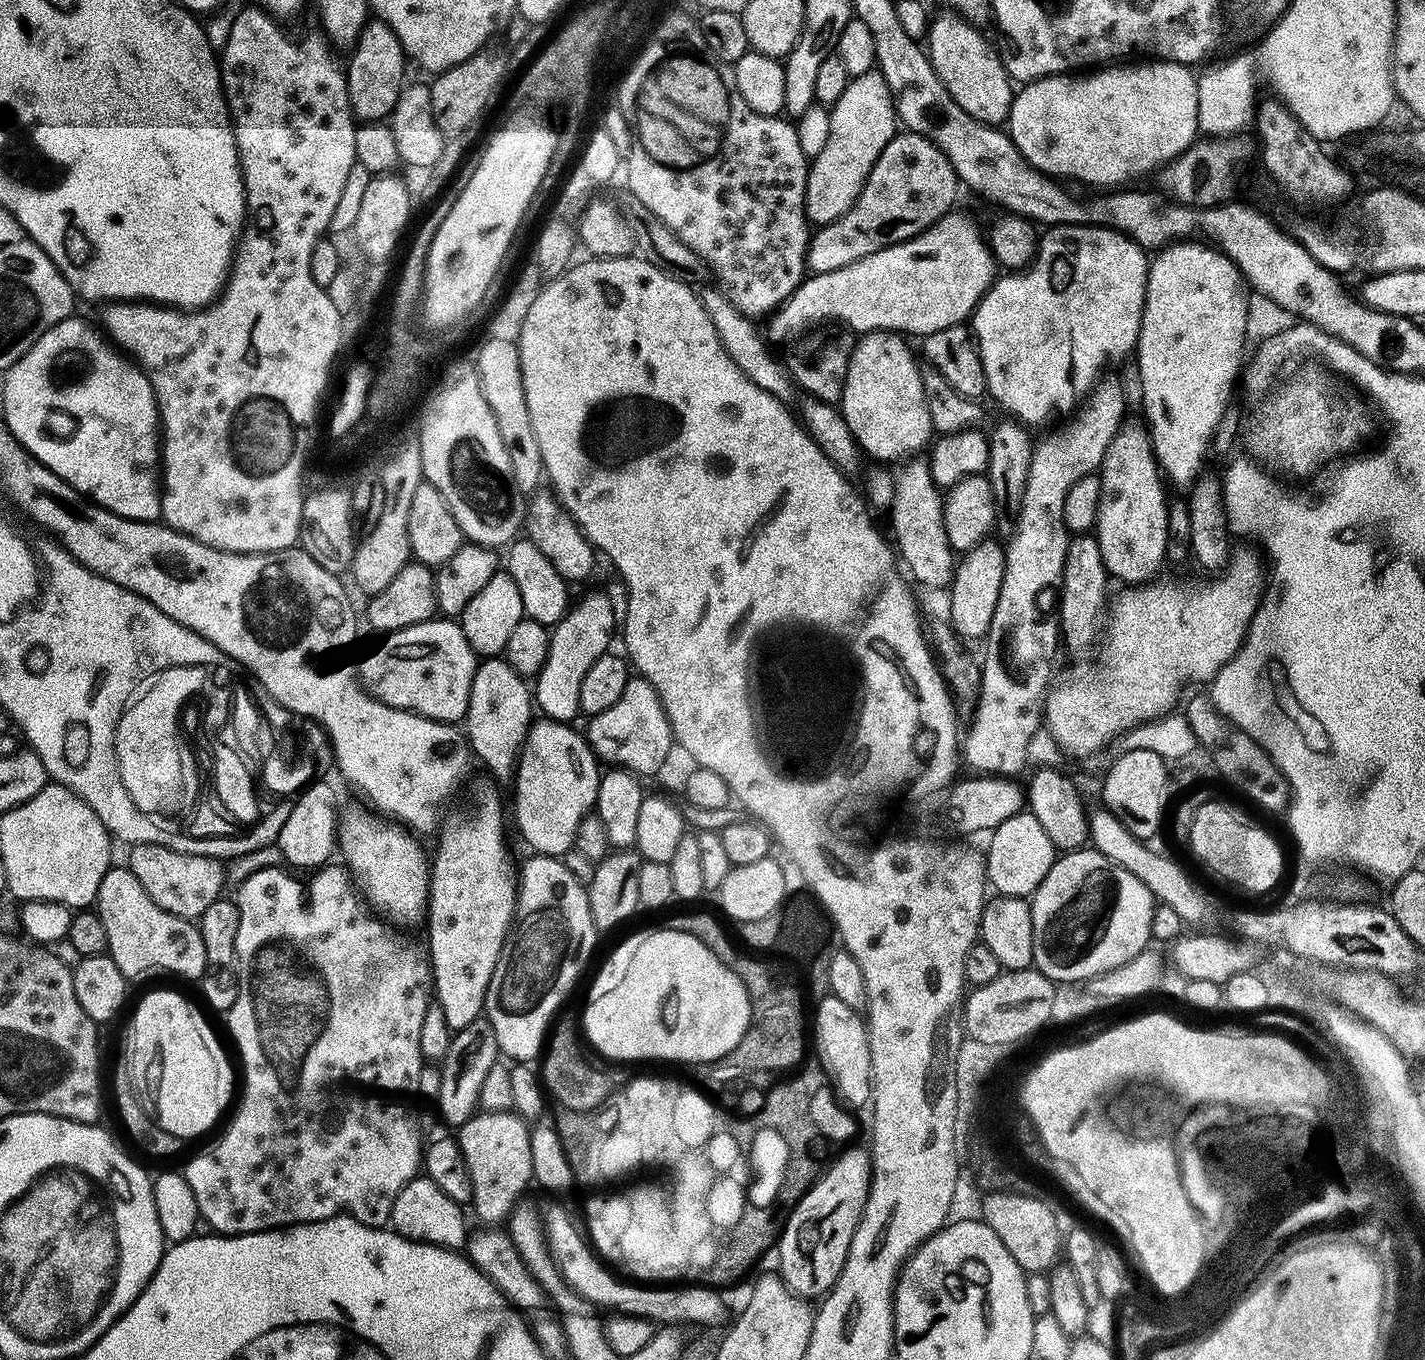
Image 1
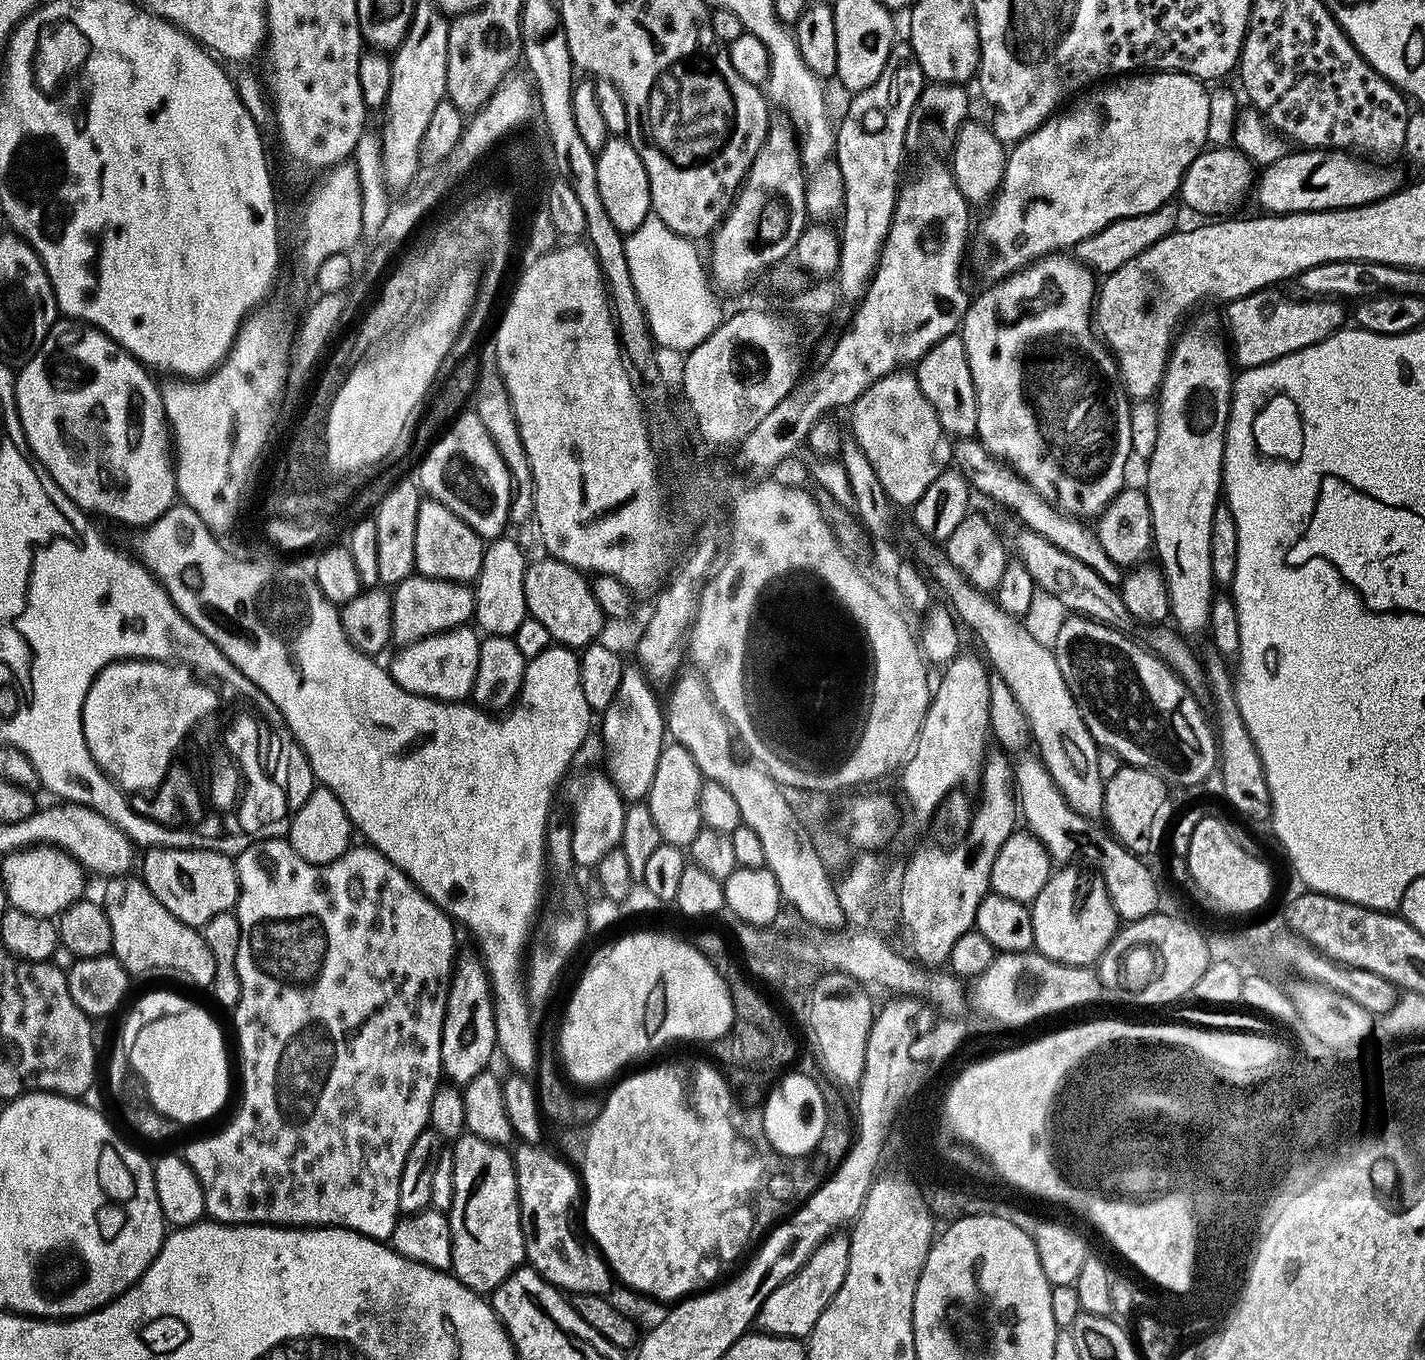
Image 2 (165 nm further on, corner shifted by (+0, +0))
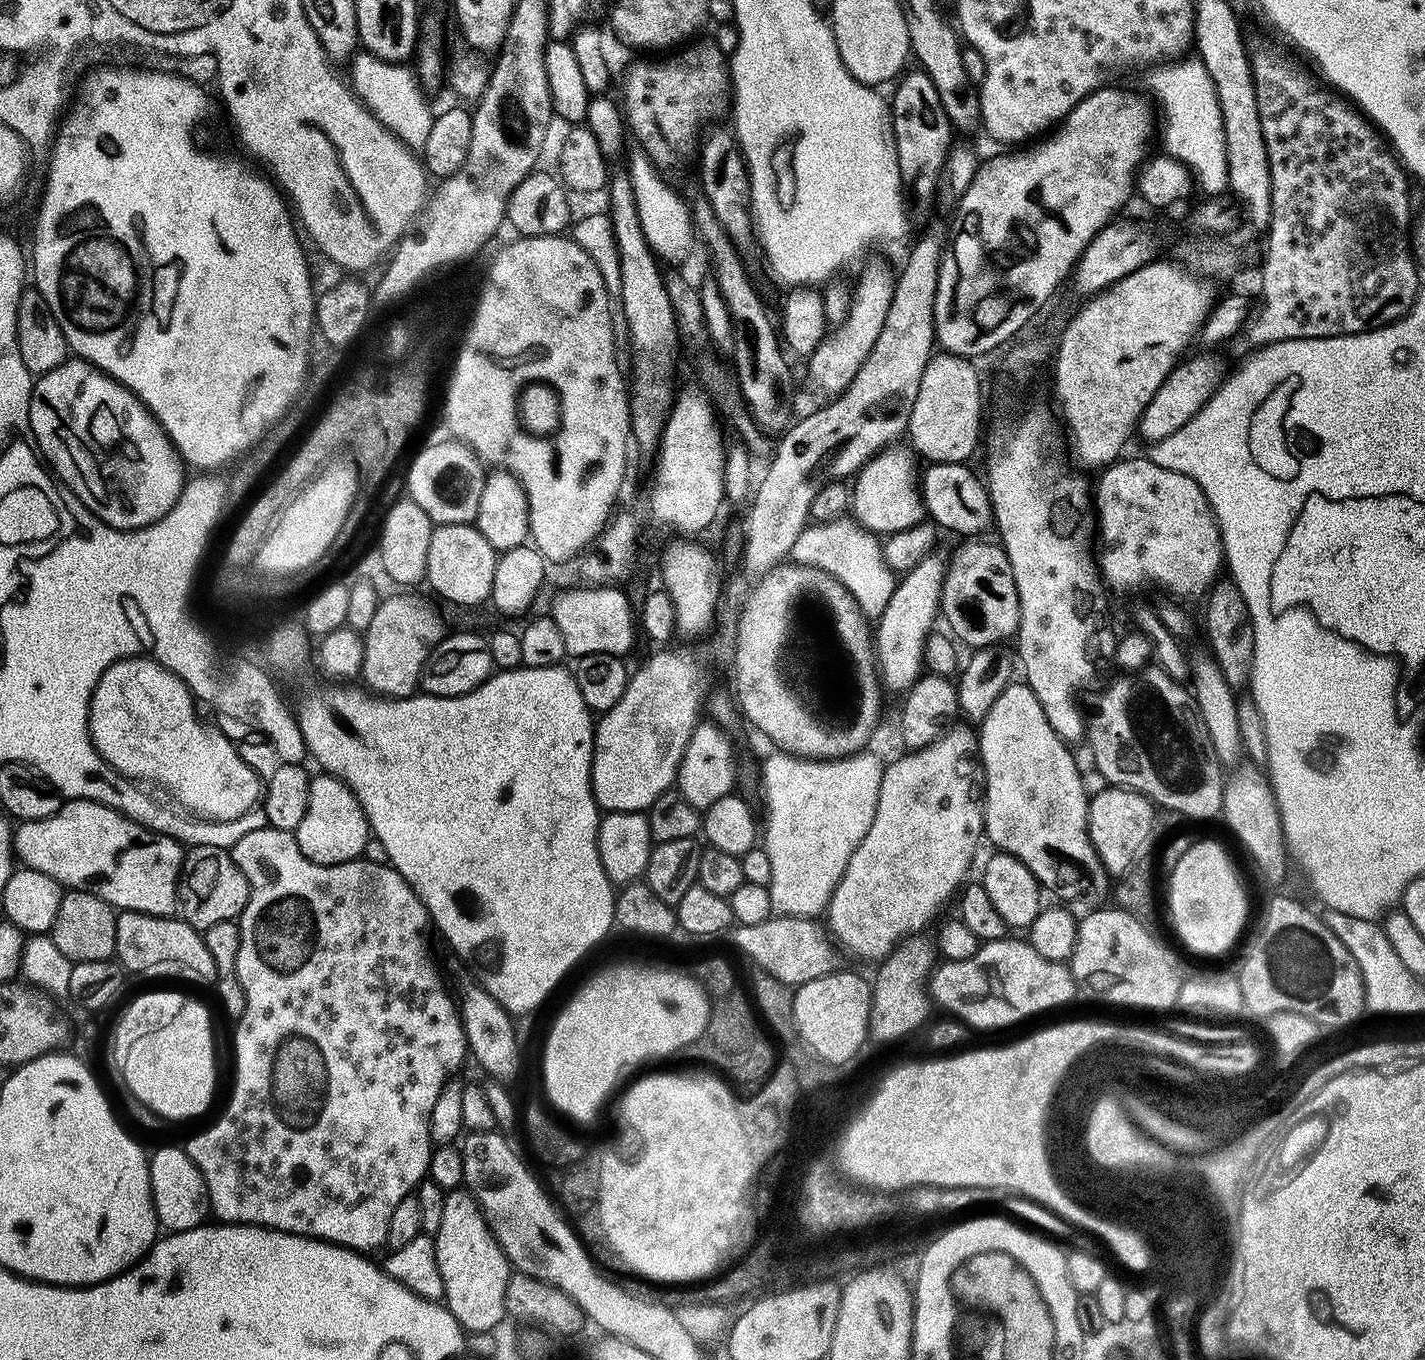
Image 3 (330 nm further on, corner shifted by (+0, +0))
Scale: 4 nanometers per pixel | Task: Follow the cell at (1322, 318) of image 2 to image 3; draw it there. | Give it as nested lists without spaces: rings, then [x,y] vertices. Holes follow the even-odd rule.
[[[1216,354],[1204,355],[1208,356],[1189,355],[1173,368],[1166,382],[1158,386],[1158,394],[1150,398],[1146,410],[1140,415],[1138,436],[1152,444],[1162,442],[1162,438],[1170,438],[1174,430],[1186,426],[1186,422],[1190,422],[1190,418],[1194,418],[1194,414],[1198,414],[1198,410],[1202,410],[1204,403],[1219,390],[1222,377],[1225,375],[1224,364],[1218,357],[1212,356]]]

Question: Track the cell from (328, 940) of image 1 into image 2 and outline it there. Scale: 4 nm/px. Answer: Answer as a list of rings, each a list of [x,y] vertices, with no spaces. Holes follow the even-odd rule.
[[[257,839],[252,842],[246,850],[242,850],[239,856],[235,857],[236,873],[240,883],[240,896],[236,900],[234,909],[238,918],[238,926],[242,930],[242,938],[238,942],[238,978],[240,979],[240,997],[234,1009],[236,1015],[236,1040],[240,1043],[240,1072],[244,1075],[244,1097],[240,1100],[240,1105],[236,1108],[236,1113],[232,1116],[232,1121],[225,1126],[221,1132],[216,1132],[213,1136],[204,1136],[201,1140],[192,1140],[182,1149],[184,1160],[194,1170],[198,1182],[202,1186],[204,1195],[205,1213],[217,1224],[267,1224],[269,1226],[331,1226],[333,1228],[349,1228],[352,1232],[357,1232],[363,1236],[368,1236],[372,1240],[388,1242],[392,1239],[392,1232],[396,1228],[396,1221],[401,1215],[398,1204],[398,1188],[401,1181],[402,1168],[406,1163],[406,1156],[410,1152],[411,1146],[418,1139],[418,1134],[422,1134],[424,1129],[429,1127],[430,1102],[434,1102],[434,1094],[442,1084],[442,1022],[446,1018],[446,998],[450,990],[452,981],[452,970],[456,966],[458,951],[456,952],[456,932],[457,925],[452,917],[446,915],[438,905],[430,902],[426,894],[422,894],[416,889],[416,885],[398,866],[394,866],[371,846],[364,848],[349,847],[329,864],[311,864],[302,858],[288,844],[287,839]]]

